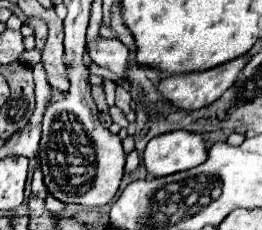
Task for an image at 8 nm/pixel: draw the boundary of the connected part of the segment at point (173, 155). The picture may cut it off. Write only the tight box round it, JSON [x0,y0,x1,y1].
[144,130,206,176]

